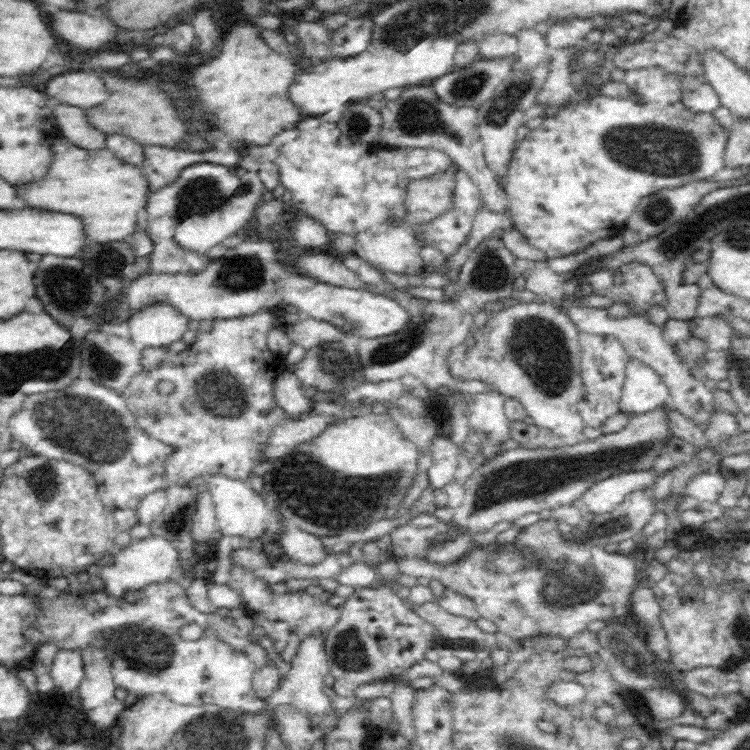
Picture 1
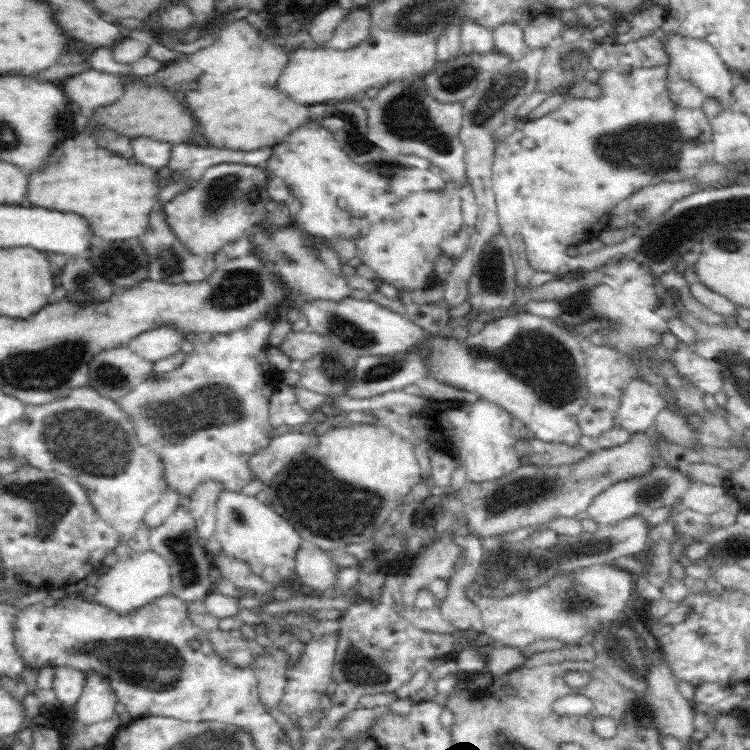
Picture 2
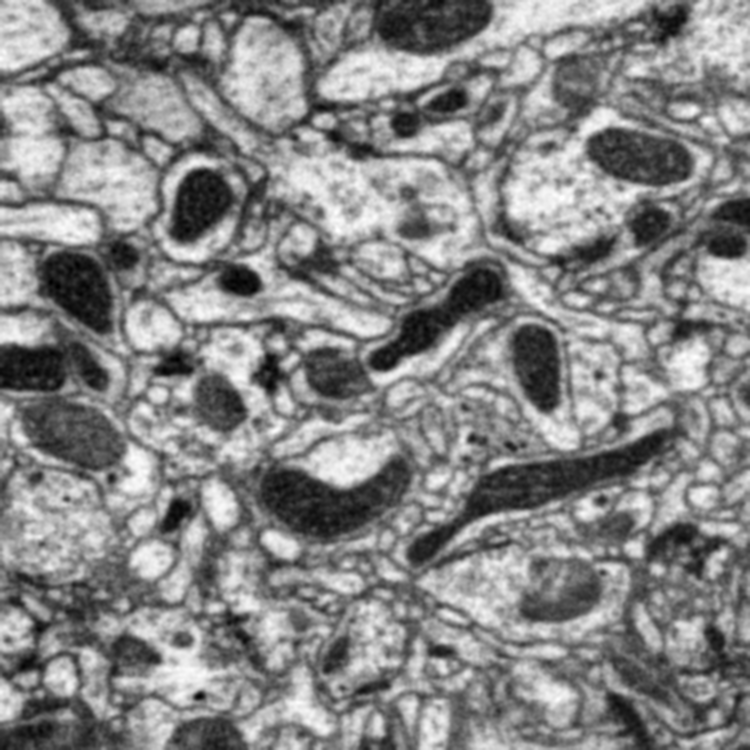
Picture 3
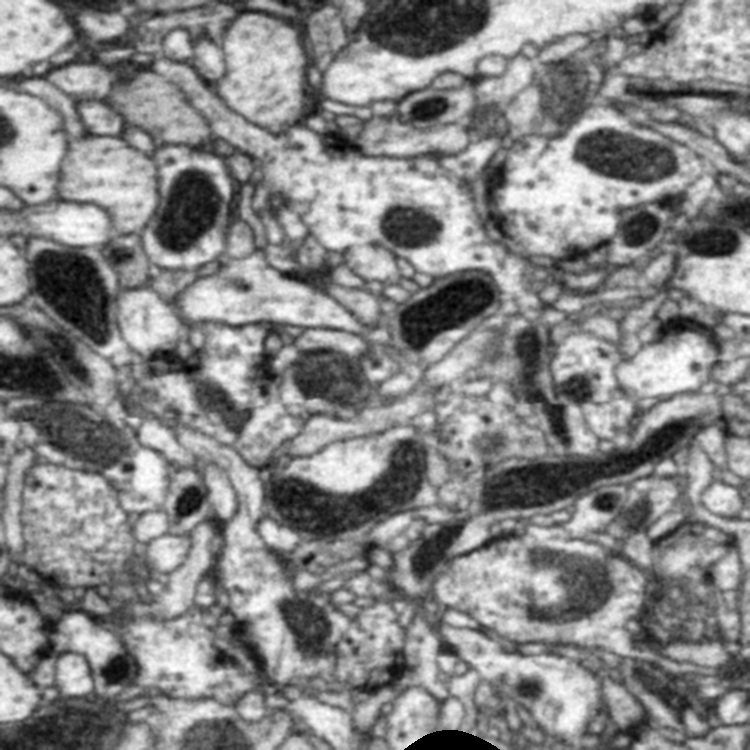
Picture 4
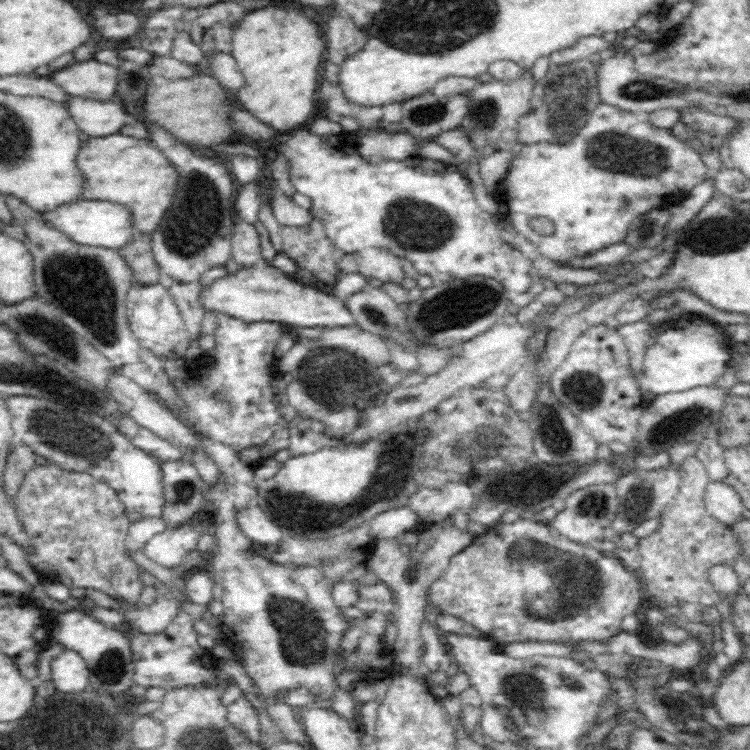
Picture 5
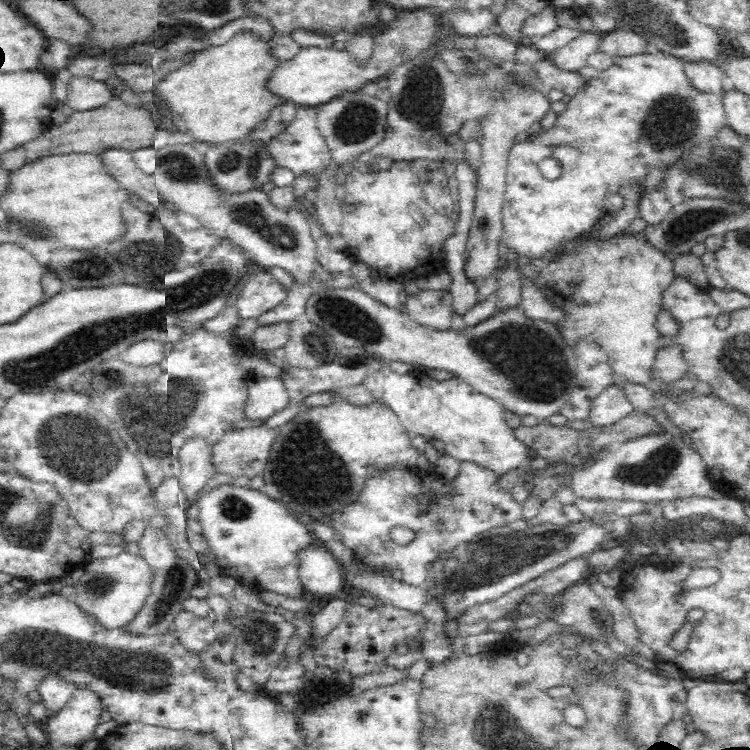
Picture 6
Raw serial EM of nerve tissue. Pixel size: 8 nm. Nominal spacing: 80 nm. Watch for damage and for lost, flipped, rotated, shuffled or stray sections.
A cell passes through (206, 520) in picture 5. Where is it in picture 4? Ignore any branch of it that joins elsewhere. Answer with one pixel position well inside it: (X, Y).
(165, 554)

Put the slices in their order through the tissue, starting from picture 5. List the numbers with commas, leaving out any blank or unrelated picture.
5, 4, 3, 1, 2, 6

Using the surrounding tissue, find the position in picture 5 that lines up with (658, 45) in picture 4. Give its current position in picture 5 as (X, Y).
(666, 45)

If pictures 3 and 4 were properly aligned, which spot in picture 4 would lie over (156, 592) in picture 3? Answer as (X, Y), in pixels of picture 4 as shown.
(164, 592)

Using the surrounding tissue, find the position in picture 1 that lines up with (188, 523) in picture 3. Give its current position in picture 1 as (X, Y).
(195, 516)

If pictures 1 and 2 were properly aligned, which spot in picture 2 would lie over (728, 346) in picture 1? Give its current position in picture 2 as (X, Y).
(711, 348)

